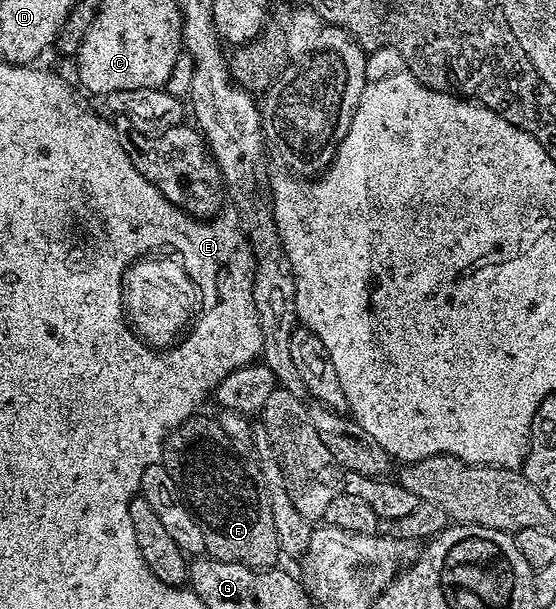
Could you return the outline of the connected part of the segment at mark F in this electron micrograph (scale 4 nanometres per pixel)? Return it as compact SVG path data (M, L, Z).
M196 413L166 439L165 450L198 451L191 459L173 464L174 479L186 506L198 519L204 533L206 555L211 559L242 563L245 567L270 569L280 559L276 521L272 517L273 502L262 496L258 479L238 459L230 455L214 455L214 451L231 450L232 444L217 418Z

